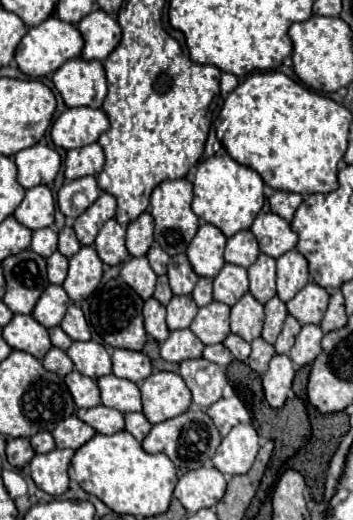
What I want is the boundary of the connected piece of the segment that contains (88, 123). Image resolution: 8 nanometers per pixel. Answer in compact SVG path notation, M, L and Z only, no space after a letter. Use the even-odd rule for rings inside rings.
M75 107L67 109L51 129L51 139L57 147L77 149L95 143L109 129L109 119L103 109Z

